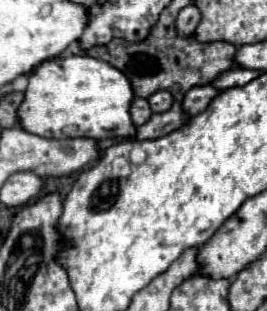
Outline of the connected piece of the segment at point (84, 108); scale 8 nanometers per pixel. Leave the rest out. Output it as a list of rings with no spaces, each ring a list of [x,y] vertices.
[[[69,55],[39,63],[29,77],[25,99],[19,105],[19,125],[33,135],[51,139],[133,139],[135,125],[129,117],[133,89],[129,79],[113,65],[89,55]]]

